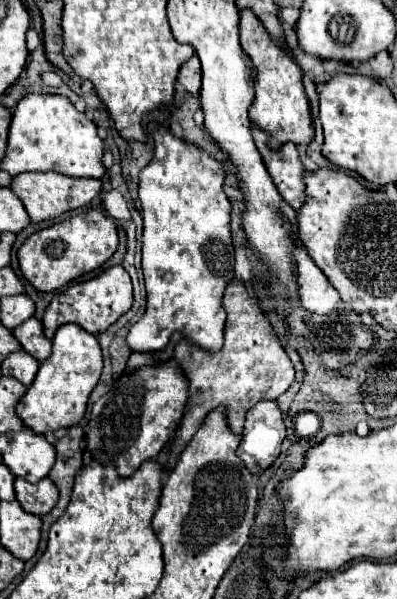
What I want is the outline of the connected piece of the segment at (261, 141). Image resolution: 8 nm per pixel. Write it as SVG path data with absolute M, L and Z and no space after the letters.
M254 125L250 129L252 129L254 143L264 159L264 165L266 165L278 193L294 209L300 209L304 203L304 181L302 181L304 167L302 167L302 161L298 157L296 145L286 143L278 149L272 149L272 147L268 147L270 135L266 131L260 131Z

